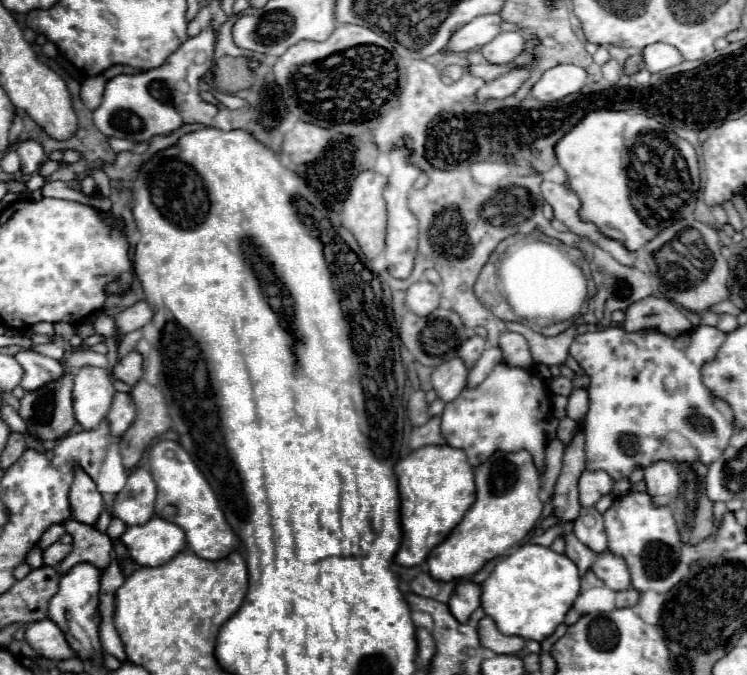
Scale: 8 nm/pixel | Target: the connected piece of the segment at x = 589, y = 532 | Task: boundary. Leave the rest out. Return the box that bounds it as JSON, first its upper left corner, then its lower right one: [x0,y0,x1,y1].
[573,508,607,554]

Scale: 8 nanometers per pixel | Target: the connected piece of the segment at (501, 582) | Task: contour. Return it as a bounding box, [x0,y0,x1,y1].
[481,544,579,642]

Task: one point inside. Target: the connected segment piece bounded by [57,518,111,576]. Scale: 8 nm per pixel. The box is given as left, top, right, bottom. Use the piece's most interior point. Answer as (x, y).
(89, 545)

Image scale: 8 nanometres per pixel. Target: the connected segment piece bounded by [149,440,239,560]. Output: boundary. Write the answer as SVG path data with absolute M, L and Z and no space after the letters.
M173 440L157 442L149 452L149 466L157 486L157 500L155 500L155 514L165 518L185 532L187 546L205 560L219 560L225 558L231 550L239 546L237 536L231 532L225 514L213 494L207 478L197 470L195 462L187 454L187 450Z

